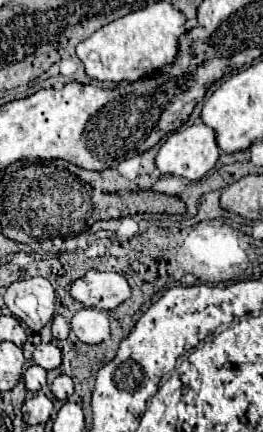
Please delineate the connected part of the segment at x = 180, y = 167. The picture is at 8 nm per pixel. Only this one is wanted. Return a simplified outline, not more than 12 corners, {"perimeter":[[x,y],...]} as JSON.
{"perimeter":[[216,130],[172,132],[156,166],[162,174],[204,178],[218,162]]}

